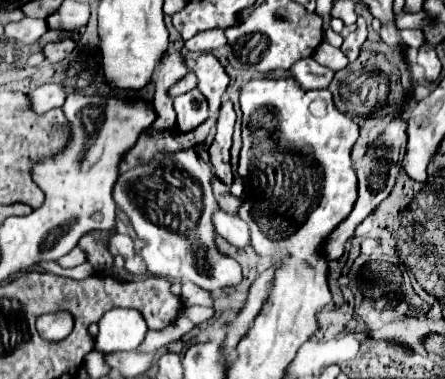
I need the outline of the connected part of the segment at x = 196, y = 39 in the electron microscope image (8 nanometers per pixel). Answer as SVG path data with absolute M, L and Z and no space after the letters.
M205 30L195 34L191 40L185 42L185 48L191 52L205 52L205 50L217 50L221 44L225 44L223 30Z

